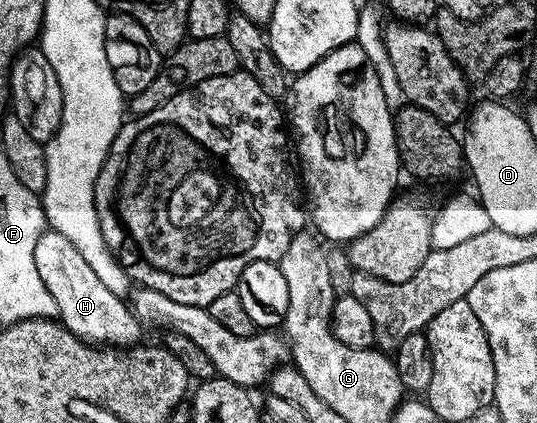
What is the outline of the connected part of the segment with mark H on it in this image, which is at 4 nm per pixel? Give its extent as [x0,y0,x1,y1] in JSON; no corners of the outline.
[37,229,141,348]

